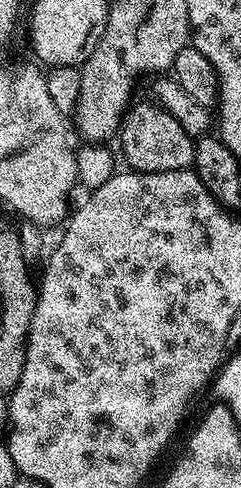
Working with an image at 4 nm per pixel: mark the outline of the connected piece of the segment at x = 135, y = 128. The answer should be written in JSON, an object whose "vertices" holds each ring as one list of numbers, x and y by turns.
{"vertices":[[156,102,149,104,134,103,126,111,119,129,121,152,130,169,134,172,174,172,180,168,189,168,193,162,194,137,189,136]]}

